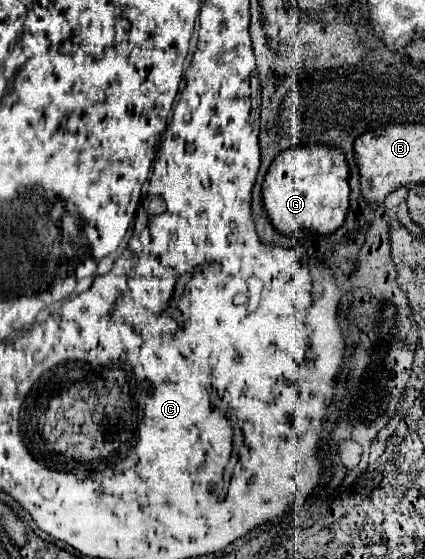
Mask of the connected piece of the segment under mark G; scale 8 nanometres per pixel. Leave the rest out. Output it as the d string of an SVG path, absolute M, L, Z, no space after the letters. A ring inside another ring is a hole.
M314 144L306 148L288 148L280 152L262 186L264 206L272 224L284 232L294 234L298 230L314 230L318 234L332 234L342 226L350 210L350 168L344 152L336 146Z

